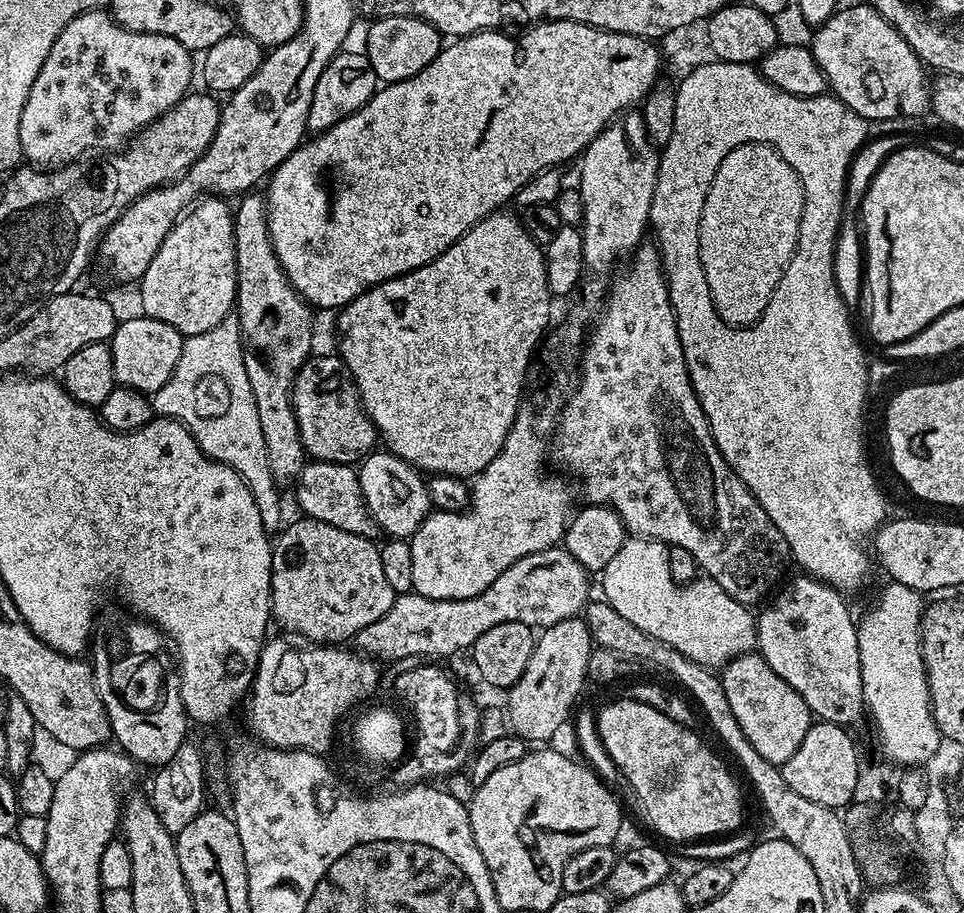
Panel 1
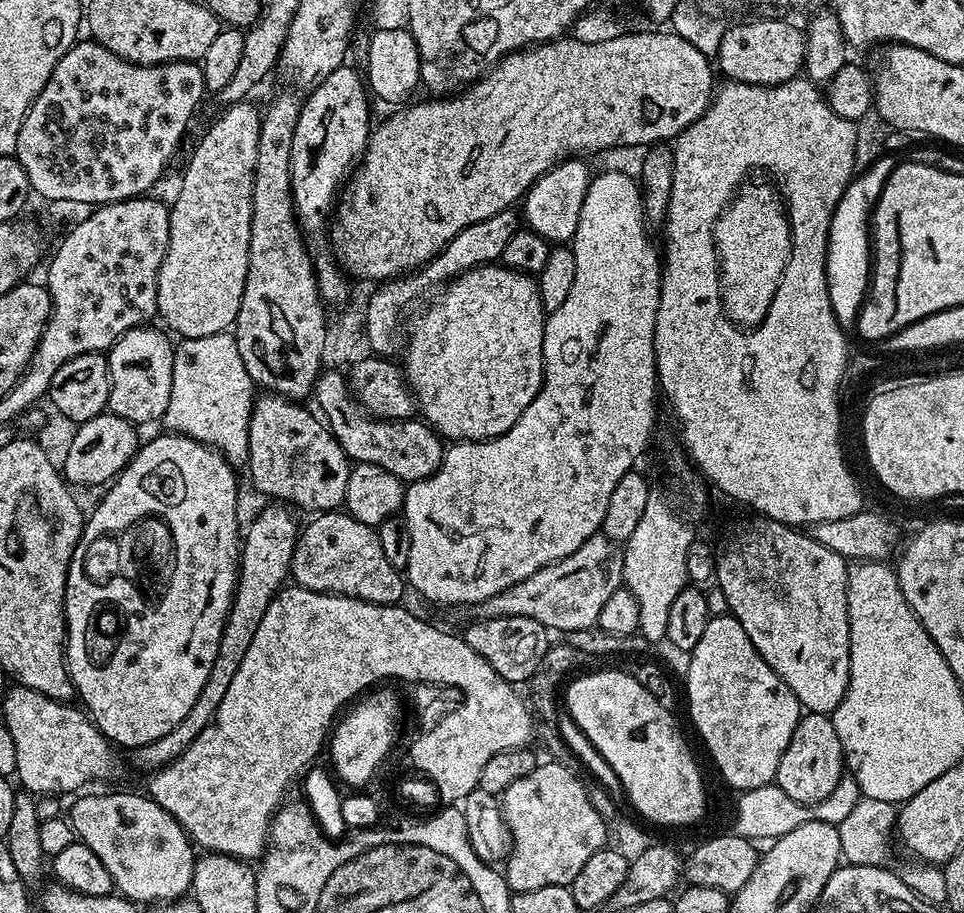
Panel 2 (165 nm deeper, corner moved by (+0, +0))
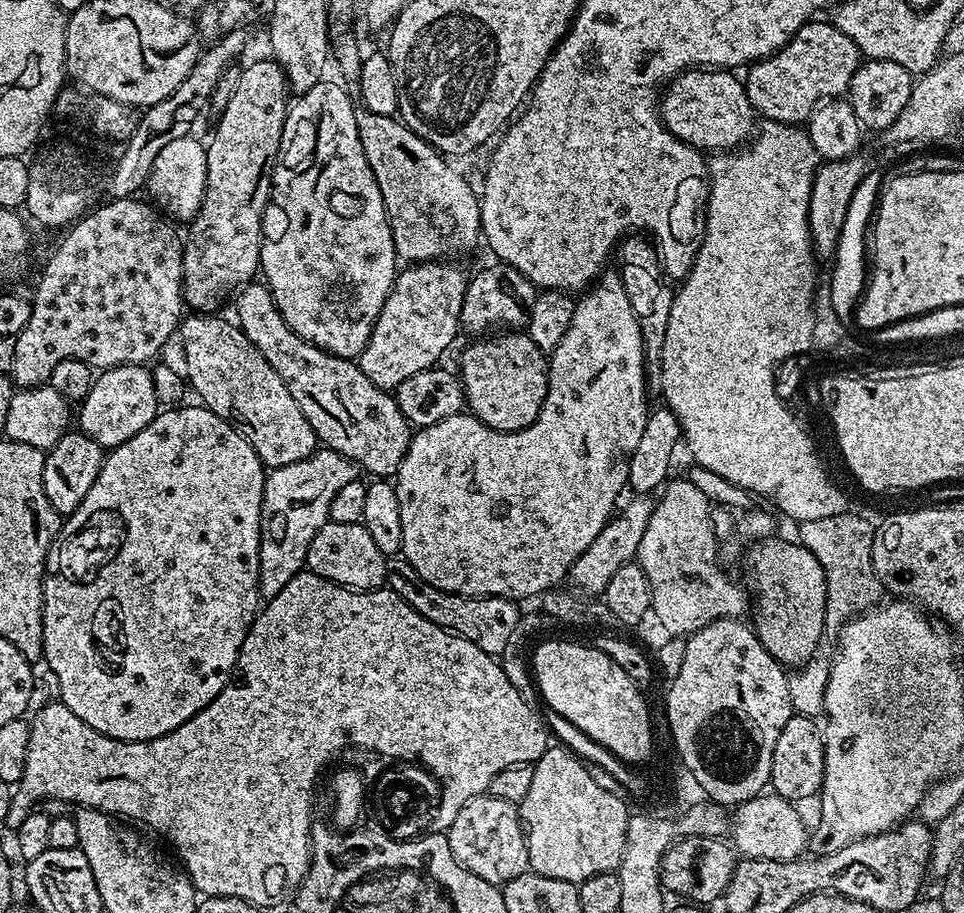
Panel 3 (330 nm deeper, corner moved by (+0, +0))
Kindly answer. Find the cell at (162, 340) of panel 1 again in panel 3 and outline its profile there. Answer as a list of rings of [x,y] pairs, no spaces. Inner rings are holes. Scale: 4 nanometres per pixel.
[[[123,364],[113,368],[105,368],[95,377],[90,394],[79,401],[79,431],[86,433],[94,442],[98,442],[105,450],[122,446],[138,430],[150,426],[156,417],[158,401],[156,387],[152,381],[152,372],[142,364]]]

